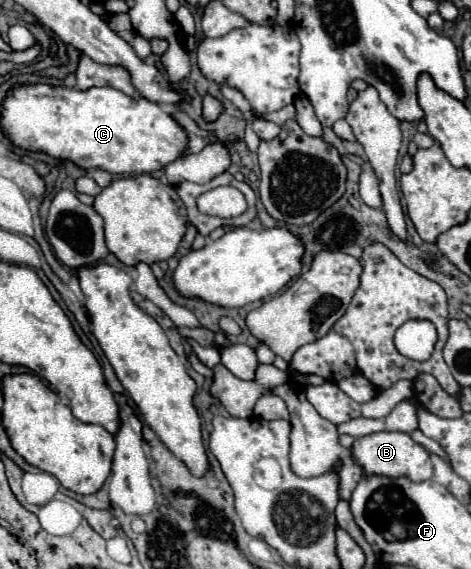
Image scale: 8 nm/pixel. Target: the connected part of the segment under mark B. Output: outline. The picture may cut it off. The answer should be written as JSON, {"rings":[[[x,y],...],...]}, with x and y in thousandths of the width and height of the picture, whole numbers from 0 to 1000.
{"rings":[[[796,759],[771,770],[758,770],[745,784],[749,808],[771,822],[775,837],[822,837],[822,840],[847,840],[860,837],[877,847],[911,844],[919,833],[919,815],[911,808],[911,794],[877,777],[877,770],[860,759]]]}

